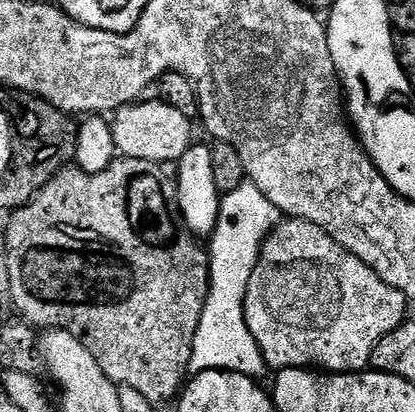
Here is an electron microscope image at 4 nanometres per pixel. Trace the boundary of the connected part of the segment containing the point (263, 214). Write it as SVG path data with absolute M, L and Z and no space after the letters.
M249 181L220 198L217 225L209 237L211 280L205 309L201 313L201 325L197 337L193 337L192 372L232 371L256 381L268 374L265 357L245 319L245 297L263 243L280 222L281 213L273 201L269 201L269 197Z

